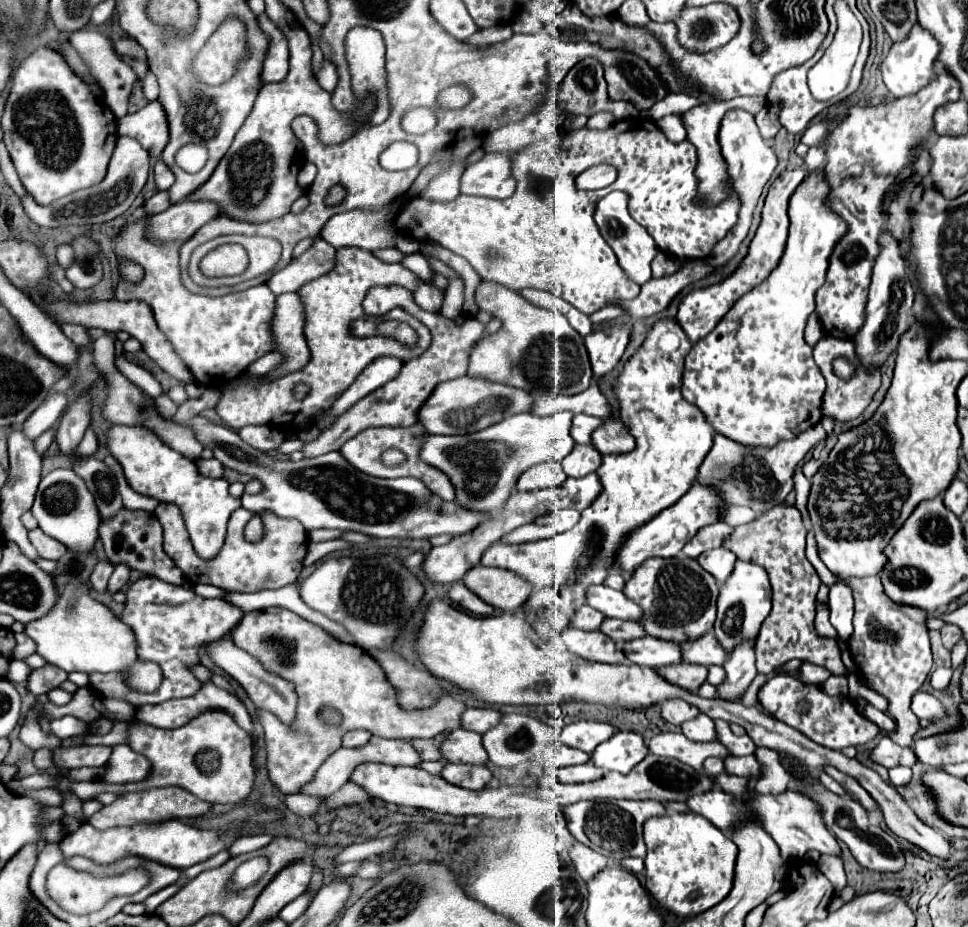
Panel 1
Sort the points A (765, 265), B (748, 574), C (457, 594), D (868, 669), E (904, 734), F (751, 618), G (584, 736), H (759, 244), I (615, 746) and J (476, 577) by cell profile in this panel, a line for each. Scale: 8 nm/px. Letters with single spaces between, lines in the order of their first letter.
A H
B F
C
D E
G
I
J

